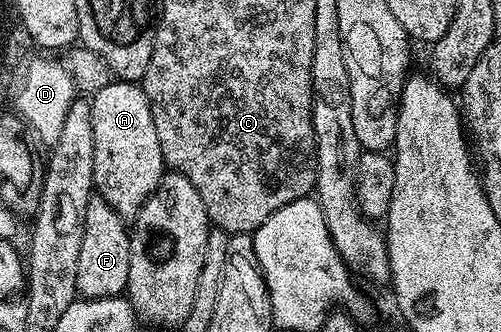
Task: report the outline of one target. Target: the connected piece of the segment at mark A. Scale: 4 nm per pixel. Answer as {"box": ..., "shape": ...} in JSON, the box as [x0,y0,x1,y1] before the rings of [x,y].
{"box":[89,81,165,221],"shape":[[[112,81],[89,99],[93,117],[93,181],[98,198],[104,199],[125,221],[134,220],[145,201],[157,189],[165,174],[161,141],[153,129],[153,113],[142,86],[135,81]]]}

